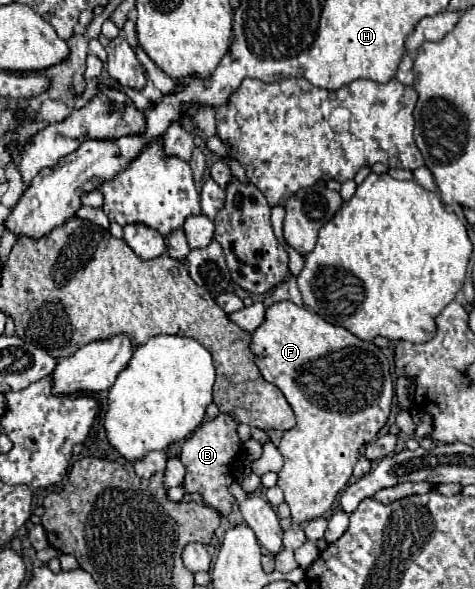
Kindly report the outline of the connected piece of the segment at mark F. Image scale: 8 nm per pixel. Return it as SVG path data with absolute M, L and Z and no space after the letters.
M279 301L267 309L263 325L253 333L251 349L265 381L281 389L297 417L297 425L285 431L279 443L279 453L283 455L285 463L277 479L277 485L285 493L285 503L291 509L291 527L283 533L283 549L275 555L275 571L289 573L297 567L293 557L295 549L299 549L305 541L301 523L321 517L327 509L331 509L339 491L349 483L353 465L359 459L359 449L375 439L375 435L387 423L391 411L393 379L387 357L373 341L361 341L345 327L331 325L315 311L297 307L291 301Z

